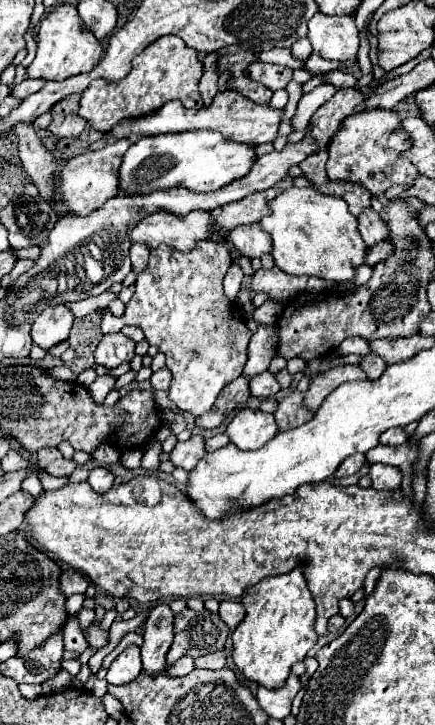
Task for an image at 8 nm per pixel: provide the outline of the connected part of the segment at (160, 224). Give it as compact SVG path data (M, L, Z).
M158 211L146 215L132 231L132 241L144 241L148 247L158 247L162 243L178 249L178 251L192 251L198 241L212 239L218 231L214 221L210 223L210 211L192 211L184 217Z

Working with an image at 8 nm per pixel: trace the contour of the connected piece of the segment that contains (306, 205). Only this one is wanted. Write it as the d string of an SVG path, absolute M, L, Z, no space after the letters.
M292 187L270 201L272 215L260 225L272 235L274 263L288 275L320 277L332 283L350 281L354 269L364 265L368 247L358 233L358 219L348 211L342 197L324 195L316 189Z

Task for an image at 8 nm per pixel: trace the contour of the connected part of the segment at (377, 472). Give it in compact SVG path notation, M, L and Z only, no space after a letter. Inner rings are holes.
M372 463L370 465L370 477L372 477L372 487L382 491L382 489L398 489L402 475L398 473L398 469L394 469L392 465L384 465L384 463Z

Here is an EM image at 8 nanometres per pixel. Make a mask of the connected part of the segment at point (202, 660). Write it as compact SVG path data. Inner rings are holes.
M224 651L202 655L202 657L198 657L194 661L194 665L196 665L196 669L212 669L212 671L216 671L216 669L222 669L226 665L226 655L224 655Z

